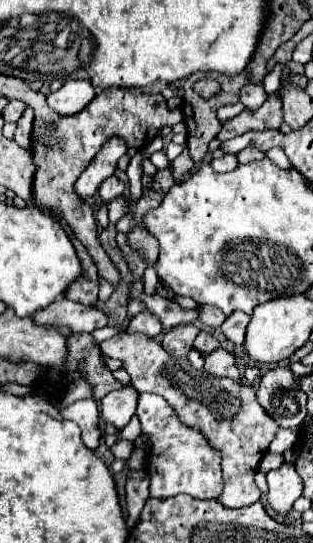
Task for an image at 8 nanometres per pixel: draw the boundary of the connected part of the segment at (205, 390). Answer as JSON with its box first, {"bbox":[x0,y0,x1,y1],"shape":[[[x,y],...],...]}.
{"bbox":[100,332,280,508],"shape":[[[120,332],[114,338],[104,340],[100,348],[104,356],[122,360],[122,368],[130,374],[132,386],[138,392],[154,392],[164,396],[184,424],[198,426],[212,446],[222,452],[224,492],[220,502],[226,508],[242,508],[260,498],[262,492],[254,482],[254,474],[258,472],[260,458],[268,450],[280,426],[258,404],[254,388],[192,368],[188,358],[168,354],[158,340],[148,338],[146,334]]]}

